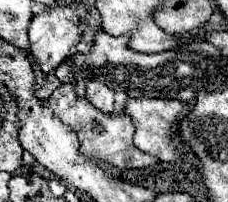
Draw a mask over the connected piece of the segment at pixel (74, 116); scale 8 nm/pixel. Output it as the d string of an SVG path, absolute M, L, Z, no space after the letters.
M60 85L58 89L52 91L52 95L44 101L54 115L68 125L72 131L76 131L78 141L80 141L80 153L92 161L104 161L116 169L136 169L136 167L148 167L158 163L156 157L142 153L140 149L134 147L132 135L134 135L134 125L124 113L114 113L114 115L104 115L100 113L86 97L76 97L72 85Z

